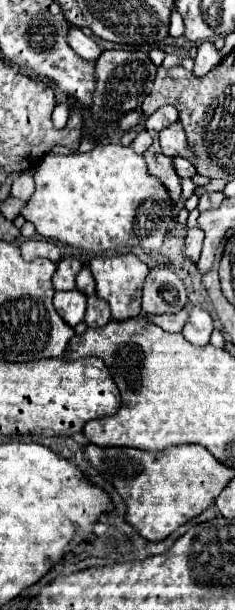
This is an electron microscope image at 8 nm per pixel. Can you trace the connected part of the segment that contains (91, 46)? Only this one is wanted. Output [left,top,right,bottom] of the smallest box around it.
[68,27,102,61]

